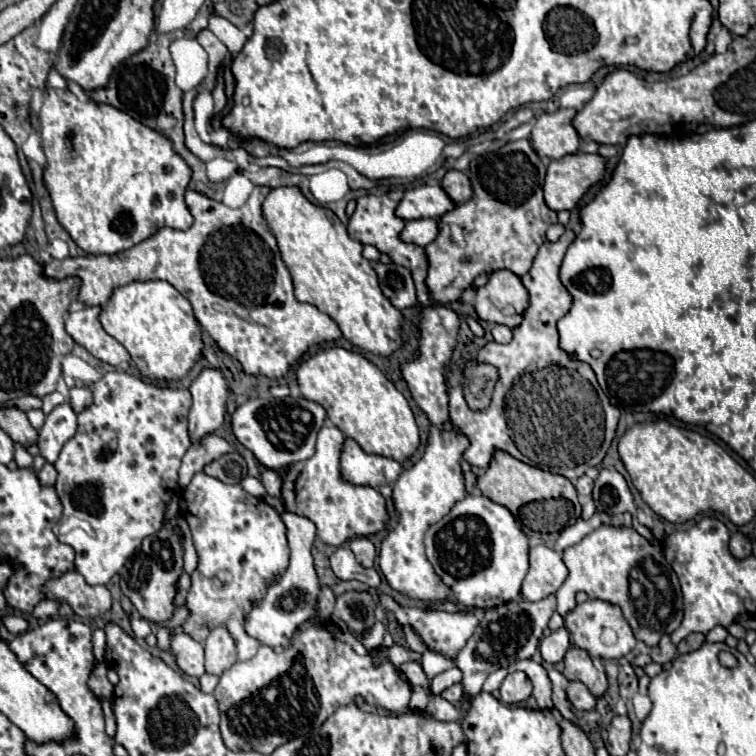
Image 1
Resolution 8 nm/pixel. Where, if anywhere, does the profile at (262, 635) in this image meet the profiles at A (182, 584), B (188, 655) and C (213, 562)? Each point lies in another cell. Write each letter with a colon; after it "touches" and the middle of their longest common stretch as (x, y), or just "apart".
A: apart
B: apart
C: touches (270, 585)

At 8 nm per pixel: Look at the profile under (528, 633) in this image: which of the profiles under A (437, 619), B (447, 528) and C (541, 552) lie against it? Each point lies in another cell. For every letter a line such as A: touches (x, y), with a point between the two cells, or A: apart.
A: touches (463, 646)
B: touches (501, 604)
C: touches (538, 599)

